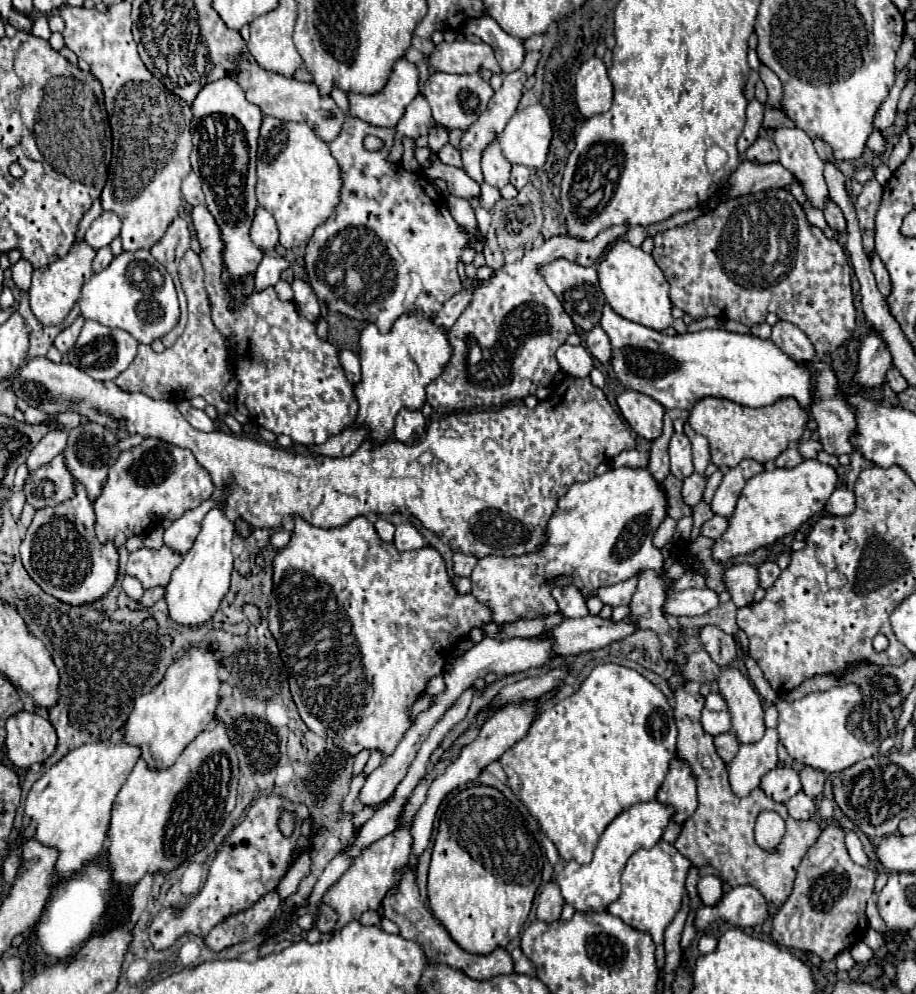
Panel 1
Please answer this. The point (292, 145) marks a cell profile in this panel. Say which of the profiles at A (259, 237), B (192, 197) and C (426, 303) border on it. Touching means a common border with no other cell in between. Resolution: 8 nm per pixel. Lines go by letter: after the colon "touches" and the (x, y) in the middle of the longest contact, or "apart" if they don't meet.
A: touches (274, 220)
B: apart
C: touches (340, 192)

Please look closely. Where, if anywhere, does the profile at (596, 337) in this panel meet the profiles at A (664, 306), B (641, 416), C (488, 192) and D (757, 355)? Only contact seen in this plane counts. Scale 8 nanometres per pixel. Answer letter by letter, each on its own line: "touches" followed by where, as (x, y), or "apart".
A: apart
B: apart
C: apart
D: touches (609, 341)

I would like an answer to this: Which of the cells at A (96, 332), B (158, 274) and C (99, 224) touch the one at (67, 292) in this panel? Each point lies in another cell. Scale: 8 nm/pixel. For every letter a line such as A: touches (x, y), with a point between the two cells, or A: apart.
A: apart
B: touches (82, 287)
C: touches (89, 245)

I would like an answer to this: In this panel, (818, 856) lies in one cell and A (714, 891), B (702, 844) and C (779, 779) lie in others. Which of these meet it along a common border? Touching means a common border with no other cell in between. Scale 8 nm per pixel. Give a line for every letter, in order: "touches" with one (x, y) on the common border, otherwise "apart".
A: apart
B: touches (797, 868)
C: apart

